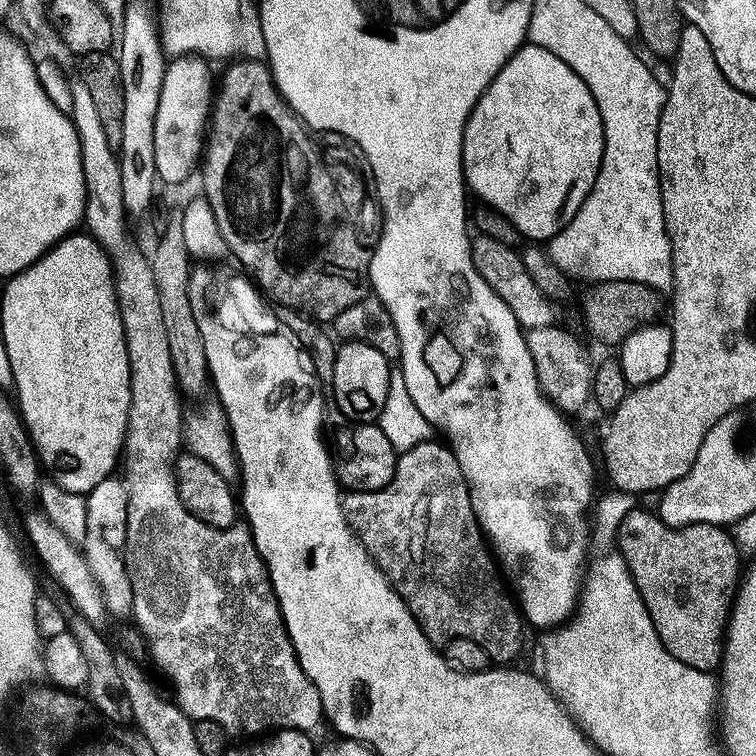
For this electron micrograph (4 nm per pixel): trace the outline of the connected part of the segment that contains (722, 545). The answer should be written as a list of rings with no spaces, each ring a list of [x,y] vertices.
[[[637,506],[633,512],[626,514],[626,522],[622,522],[620,527],[618,543],[620,545],[620,552],[628,563],[628,569],[632,571],[632,577],[636,580],[638,590],[648,606],[648,612],[652,615],[654,630],[658,630],[658,638],[662,642],[662,646],[666,646],[666,650],[670,654],[674,654],[674,658],[678,658],[678,662],[686,662],[686,666],[694,666],[694,670],[712,672],[719,669],[724,658],[728,618],[732,615],[732,605],[736,598],[736,590],[742,579],[742,564],[740,568],[742,557],[738,546],[734,542],[731,531],[727,527],[718,524],[688,524],[684,528],[672,528],[665,520],[661,520],[655,511],[643,512],[643,507]]]

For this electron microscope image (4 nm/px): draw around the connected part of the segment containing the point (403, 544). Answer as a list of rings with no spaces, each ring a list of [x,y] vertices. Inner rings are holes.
[[[435,439],[423,440],[418,446],[414,446],[410,450],[399,453],[396,457],[396,473],[389,484],[373,492],[348,492],[347,495],[343,497],[344,507],[345,509],[351,510],[350,523],[353,532],[356,533],[356,537],[359,538],[362,542],[362,546],[372,556],[373,562],[384,571],[386,578],[392,583],[394,590],[402,598],[402,602],[406,602],[410,614],[414,614],[414,618],[420,623],[420,629],[426,634],[426,638],[430,643],[437,646],[445,646],[450,643],[452,639],[468,638],[472,642],[476,642],[478,646],[482,646],[482,649],[485,650],[492,662],[504,666],[509,662],[515,661],[512,659],[514,659],[515,656],[519,657],[522,653],[525,621],[522,619],[522,613],[518,607],[517,601],[510,595],[509,589],[506,587],[505,581],[498,571],[498,564],[494,559],[493,553],[490,551],[489,541],[486,539],[480,527],[480,523],[476,520],[476,511],[472,505],[468,483],[462,474],[462,466],[458,466],[458,458],[447,443],[436,443],[437,441]]]

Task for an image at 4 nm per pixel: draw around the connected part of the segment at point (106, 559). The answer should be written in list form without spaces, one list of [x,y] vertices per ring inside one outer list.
[[[111,476],[87,493],[86,499],[86,538],[82,545],[84,557],[98,586],[102,586],[102,598],[106,598],[109,613],[113,617],[131,617],[134,590],[128,566],[128,485],[121,477]]]

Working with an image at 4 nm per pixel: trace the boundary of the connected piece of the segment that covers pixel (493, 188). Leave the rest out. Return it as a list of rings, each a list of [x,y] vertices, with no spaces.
[[[525,43],[505,62],[502,70],[498,70],[490,86],[478,98],[464,127],[464,178],[471,195],[473,192],[487,207],[498,210],[503,216],[510,218],[510,222],[514,222],[514,226],[520,231],[521,237],[532,242],[551,240],[564,229],[564,225],[572,221],[574,214],[578,214],[582,202],[586,202],[594,186],[594,178],[598,178],[603,153],[604,123],[602,114],[594,102],[594,94],[590,94],[586,82],[582,82],[582,78],[578,78],[578,74],[574,74],[574,70],[570,70],[570,66],[566,66],[566,62],[558,58],[558,54],[550,54],[550,50],[542,50],[542,46],[537,44]]]

